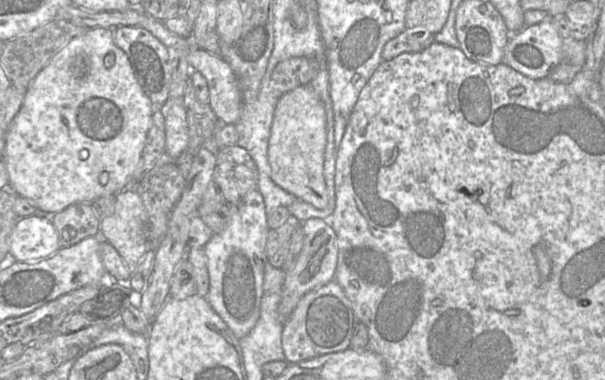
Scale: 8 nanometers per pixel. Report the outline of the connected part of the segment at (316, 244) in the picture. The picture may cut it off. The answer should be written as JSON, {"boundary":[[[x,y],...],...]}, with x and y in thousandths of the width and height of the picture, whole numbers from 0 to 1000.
{"boundary":[[[512,574],[499,584],[501,650],[483,703],[471,718],[464,787],[460,803],[463,837],[471,847],[509,768],[552,737],[559,679],[557,624],[552,603],[531,574]]]}

